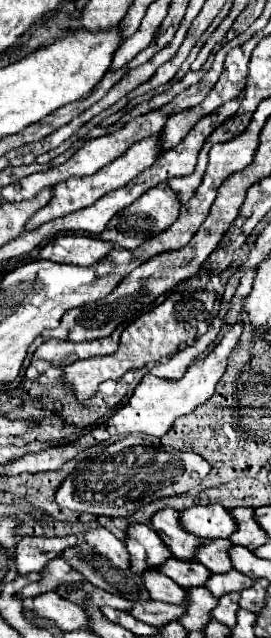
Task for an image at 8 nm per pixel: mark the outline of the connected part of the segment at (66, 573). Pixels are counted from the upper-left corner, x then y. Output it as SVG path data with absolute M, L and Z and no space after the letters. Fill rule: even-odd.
M52 559L52 563L46 563L46 567L40 571L40 579L22 589L20 599L30 601L34 595L54 591L62 583L68 585L68 583L78 583L78 581L84 581L84 577L78 571L70 569L70 565L66 565L62 559Z

